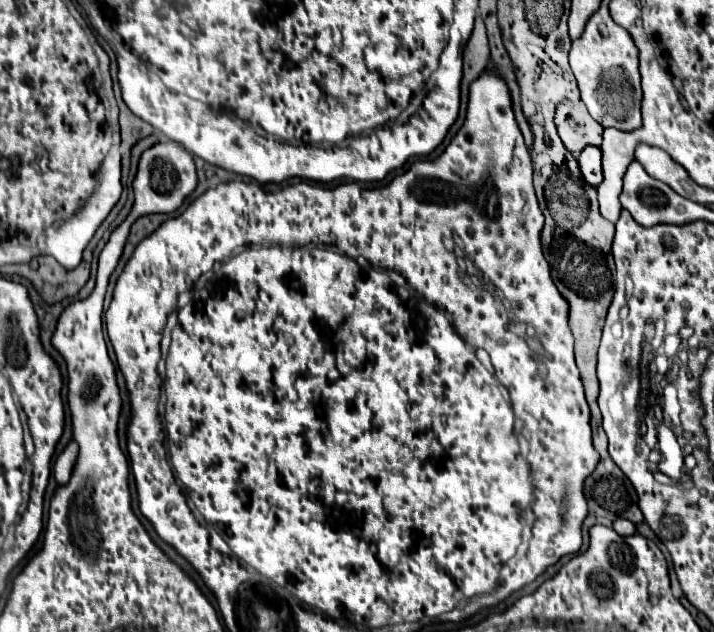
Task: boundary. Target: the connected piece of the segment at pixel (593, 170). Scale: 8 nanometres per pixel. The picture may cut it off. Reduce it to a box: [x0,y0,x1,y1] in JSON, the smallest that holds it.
[577,148,603,186]

